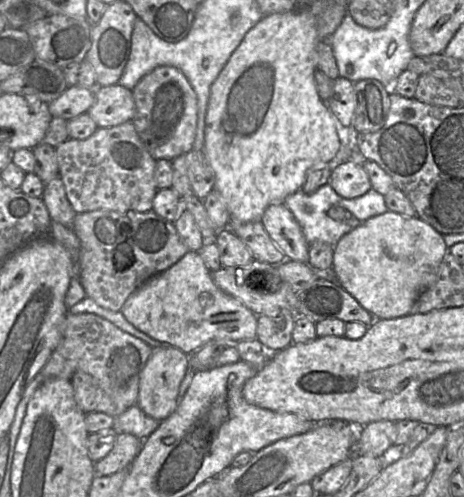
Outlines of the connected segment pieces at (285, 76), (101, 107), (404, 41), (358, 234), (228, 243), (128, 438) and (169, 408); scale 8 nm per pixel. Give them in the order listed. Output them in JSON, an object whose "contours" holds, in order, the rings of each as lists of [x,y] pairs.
{"contours":[[[[308,10],[274,13],[264,16],[247,32],[217,79],[211,85],[205,119],[205,141],[202,151],[215,173],[214,189],[220,193],[225,201],[231,216],[231,224],[232,222],[260,221],[265,210],[270,205],[284,203],[288,196],[301,190],[310,171],[319,166],[333,166],[336,161],[339,161],[344,146],[344,133],[350,130],[338,125],[328,108],[327,102],[324,102],[318,94],[315,72],[317,70],[317,46],[320,41],[316,27],[316,17]]],[[[120,84],[94,88],[94,102],[86,112],[99,128],[132,121],[135,102],[132,90]]],[[[347,12],[342,23],[329,39],[329,43],[332,47],[339,69],[339,75],[352,81],[353,83],[365,79],[375,79],[380,81],[386,87],[389,94],[394,93],[391,90],[391,86],[396,81],[398,76],[403,71],[407,70],[409,62],[415,57],[409,42],[409,34],[412,22],[413,19],[410,20],[408,26],[407,23],[403,23],[403,28],[388,34],[388,32],[385,31],[387,27],[373,30],[358,25],[354,21],[353,17]]],[[[388,210],[340,239],[334,247],[331,271],[375,320],[394,319],[408,315],[419,296],[435,282],[447,251],[443,235],[417,215],[405,217]]],[[[230,229],[219,231],[215,244],[220,251],[222,268],[242,268],[254,261],[245,243]]],[[[119,433],[111,451],[95,462],[96,475],[114,474],[123,468],[129,468],[142,448],[143,440],[130,433]]],[[[171,346],[154,347],[140,374],[137,406],[159,421],[165,420],[177,408],[180,384],[190,370],[190,358],[182,350]]]]}

